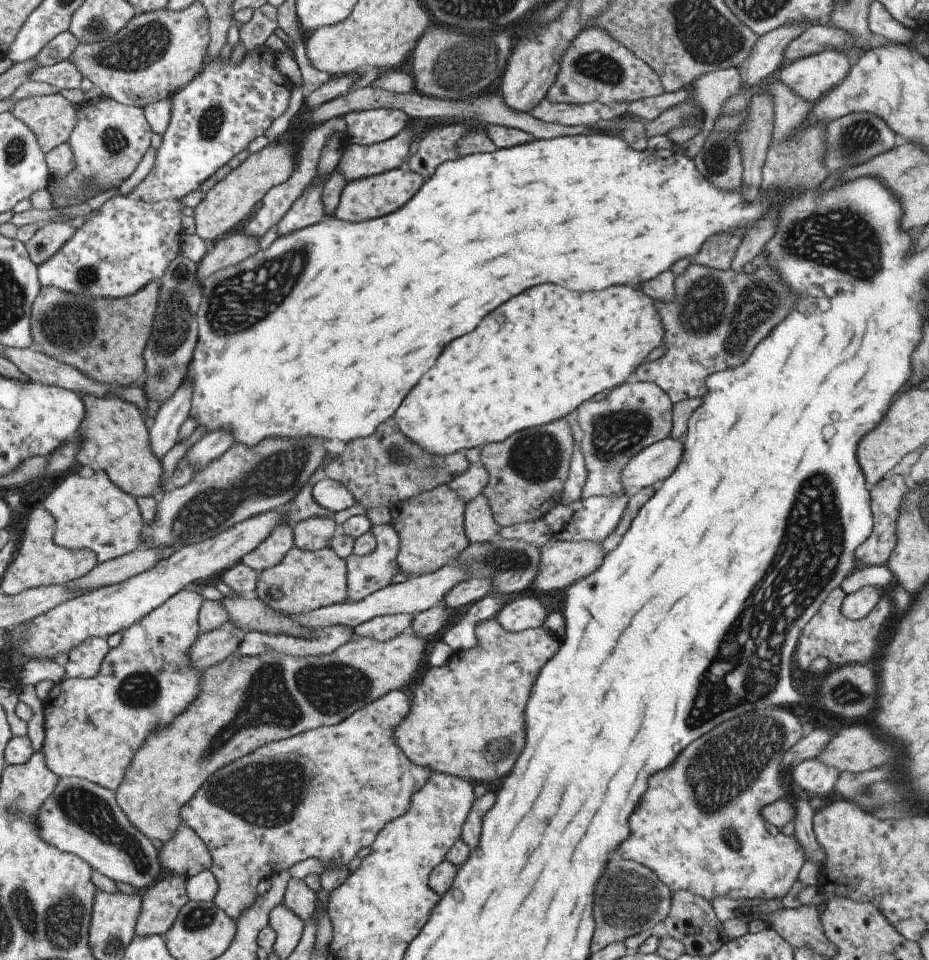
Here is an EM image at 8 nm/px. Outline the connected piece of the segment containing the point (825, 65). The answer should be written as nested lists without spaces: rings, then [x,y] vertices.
[[[829,50],[794,60],[776,72],[776,78],[793,94],[813,103],[837,86],[852,62],[845,54]]]

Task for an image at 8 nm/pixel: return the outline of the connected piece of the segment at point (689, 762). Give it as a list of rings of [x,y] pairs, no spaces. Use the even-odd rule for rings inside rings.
[[[762,708],[751,711],[742,715],[734,716],[729,720],[715,726],[711,732],[707,732],[705,736],[701,736],[699,740],[691,742],[675,760],[671,766],[667,766],[663,772],[653,774],[649,778],[649,788],[645,790],[645,794],[641,796],[641,800],[637,802],[635,812],[629,816],[629,838],[621,844],[621,858],[629,858],[635,860],[636,863],[646,866],[652,870],[657,878],[671,891],[685,889],[692,892],[695,896],[711,901],[717,896],[726,896],[737,900],[753,900],[753,898],[770,899],[775,897],[783,897],[789,890],[790,884],[797,879],[797,873],[801,864],[804,862],[804,850],[801,845],[795,842],[795,838],[789,834],[777,834],[771,836],[763,827],[765,823],[761,818],[760,810],[775,802],[776,800],[788,798],[790,786],[781,784],[780,760],[781,755],[788,751],[802,736],[809,727],[798,721],[797,716],[786,708]]]

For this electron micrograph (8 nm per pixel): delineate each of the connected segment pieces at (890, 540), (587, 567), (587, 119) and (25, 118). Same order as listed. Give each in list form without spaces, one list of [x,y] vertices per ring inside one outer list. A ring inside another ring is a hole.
[[[887,474],[885,478],[879,479],[871,490],[868,491],[870,496],[870,513],[872,514],[872,531],[865,542],[862,542],[854,552],[859,565],[885,565],[888,556],[892,553],[893,545],[896,542],[896,516],[900,511],[902,500],[909,491],[905,480],[897,474]]]
[[[551,537],[543,546],[538,548],[538,565],[529,587],[535,592],[549,592],[553,589],[566,588],[600,567],[604,556],[601,554],[601,543],[558,541]]]
[[[543,97],[528,113],[538,121],[563,126],[589,125],[601,122],[610,122],[614,119],[622,120],[629,103],[615,103],[610,107],[599,103],[585,103],[572,105],[556,103]]]
[[[59,93],[19,99],[10,112],[29,127],[44,154],[67,142],[76,117],[75,105]]]

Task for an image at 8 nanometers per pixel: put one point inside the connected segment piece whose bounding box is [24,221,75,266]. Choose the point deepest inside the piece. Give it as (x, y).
(49, 238)

